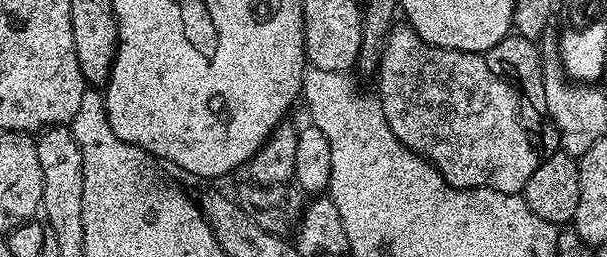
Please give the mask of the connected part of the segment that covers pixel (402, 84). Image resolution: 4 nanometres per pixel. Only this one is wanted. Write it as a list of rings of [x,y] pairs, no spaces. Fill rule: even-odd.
[[[398,23],[382,45],[377,77],[376,96],[382,102],[384,119],[388,119],[392,135],[396,135],[404,147],[425,157],[448,184],[459,191],[495,189],[521,194],[525,190],[540,158],[532,143],[528,143],[528,135],[518,114],[518,97],[504,79],[492,75],[483,54],[430,45],[409,24]]]

